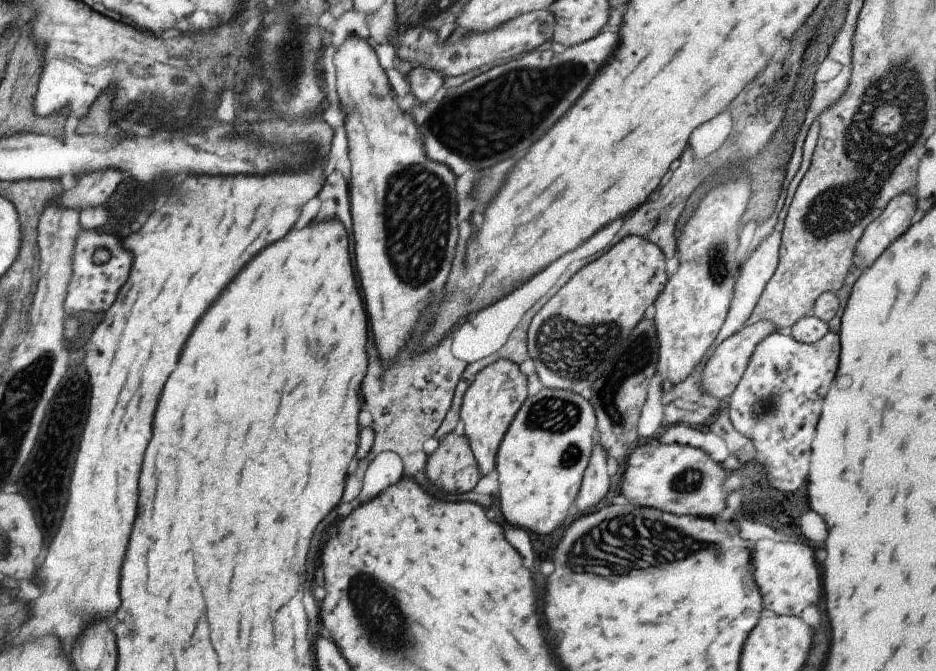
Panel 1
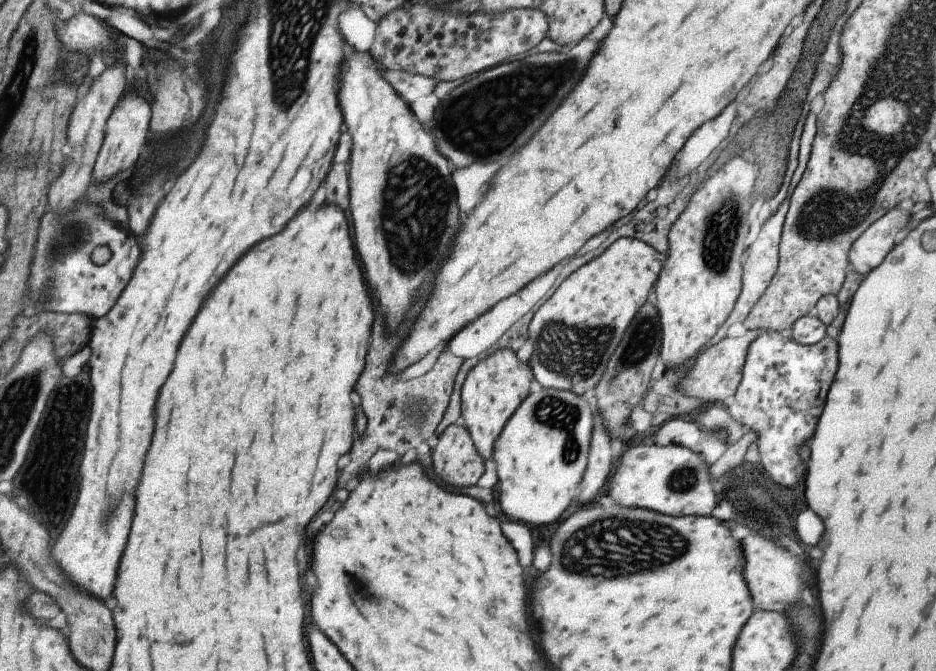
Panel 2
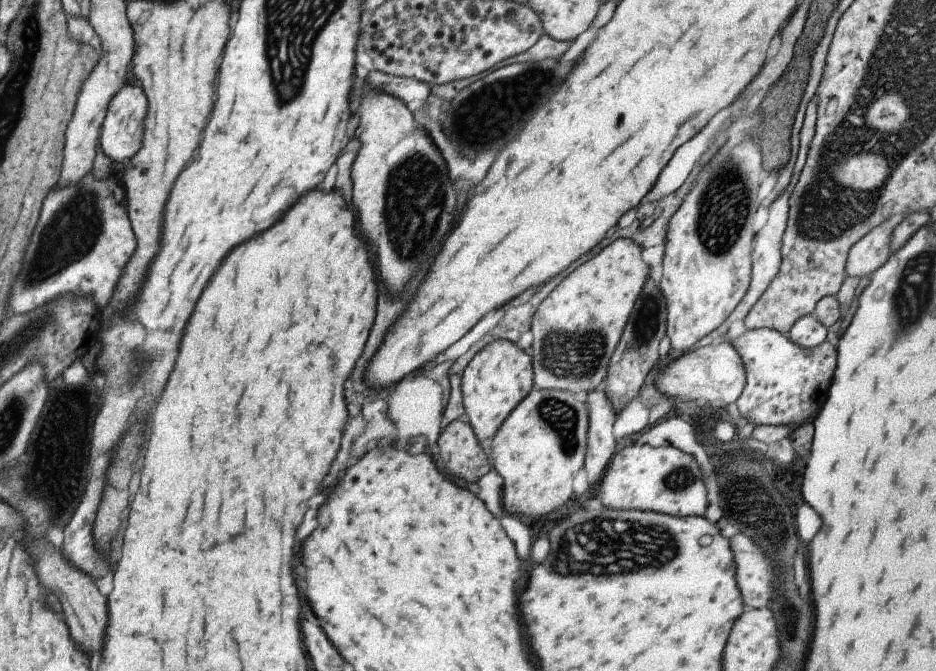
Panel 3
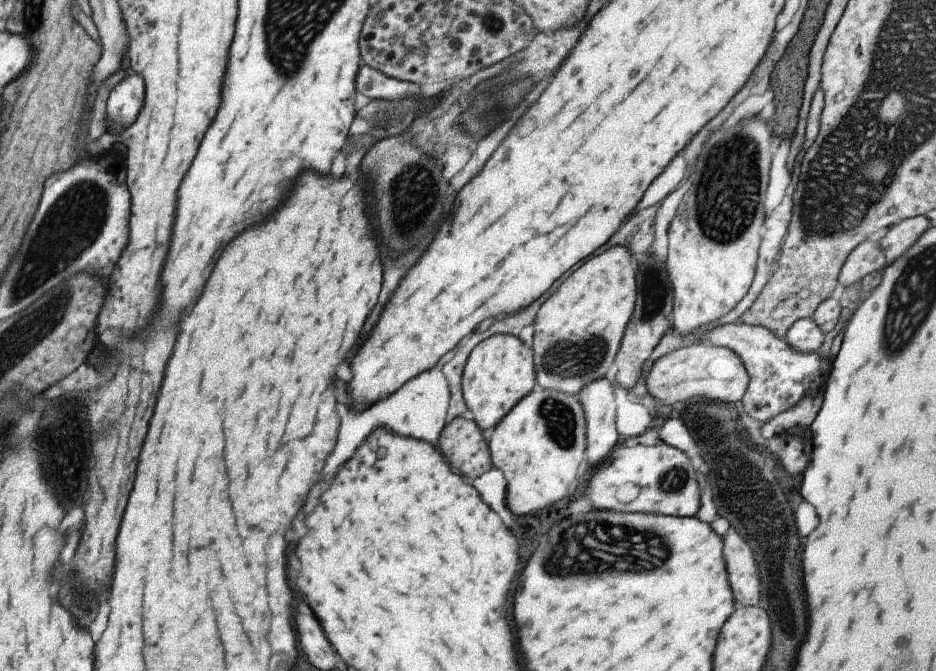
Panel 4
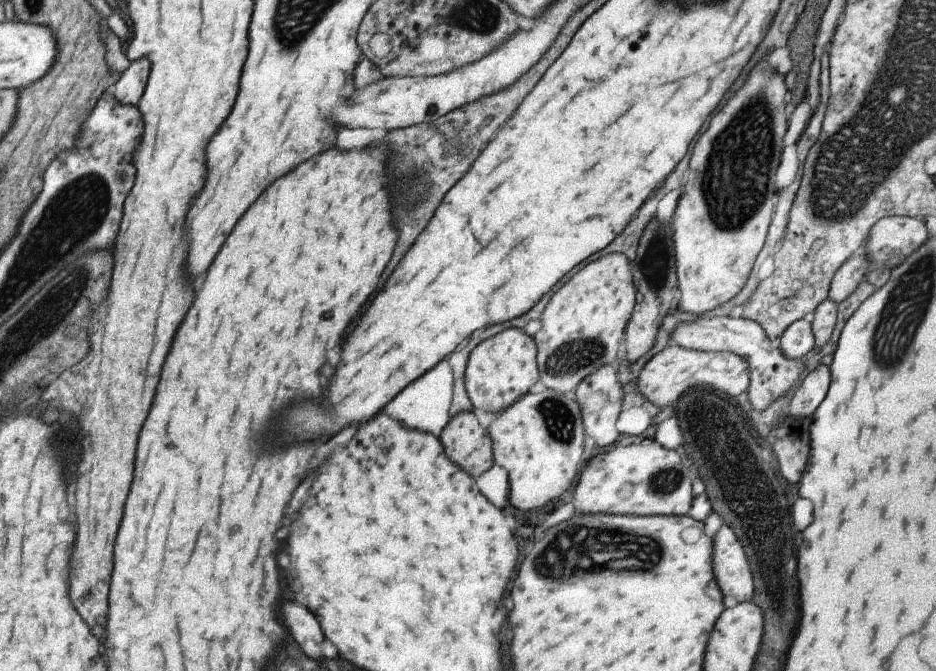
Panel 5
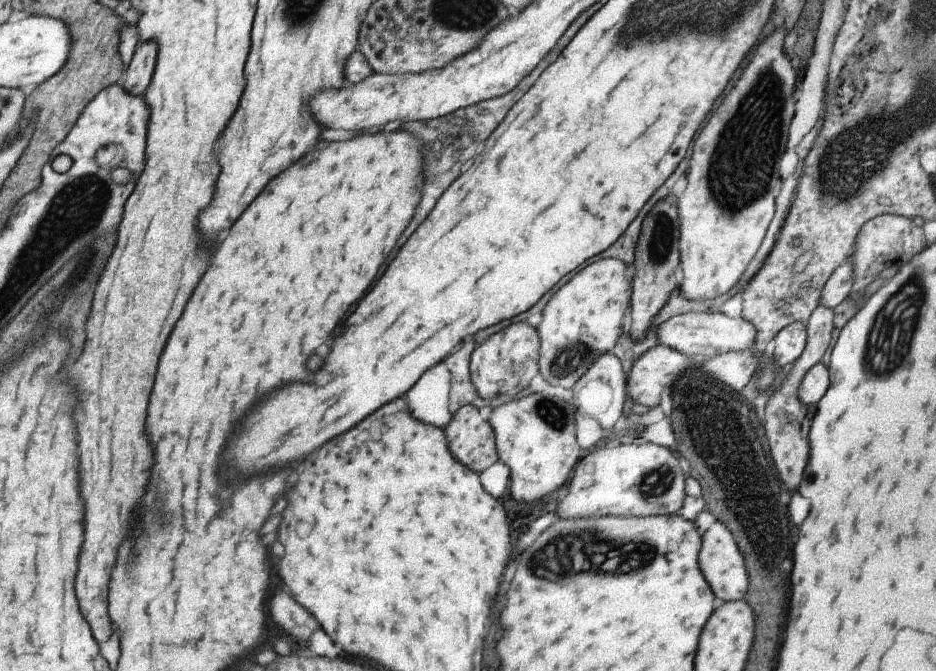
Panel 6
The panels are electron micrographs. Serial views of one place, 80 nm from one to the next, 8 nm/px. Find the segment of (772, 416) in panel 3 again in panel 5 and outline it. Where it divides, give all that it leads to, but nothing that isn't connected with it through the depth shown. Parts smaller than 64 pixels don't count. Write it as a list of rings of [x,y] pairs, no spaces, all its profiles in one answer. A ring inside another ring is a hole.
[[[693,316],[685,322],[678,322],[677,326],[668,332],[669,344],[681,348],[701,352],[733,352],[743,357],[748,364],[749,380],[746,388],[748,400],[756,411],[762,411],[770,402],[783,396],[799,378],[799,371],[803,370],[803,359],[787,359],[778,348],[771,348],[771,340],[765,336],[765,331],[752,320],[743,317],[730,316]]]

